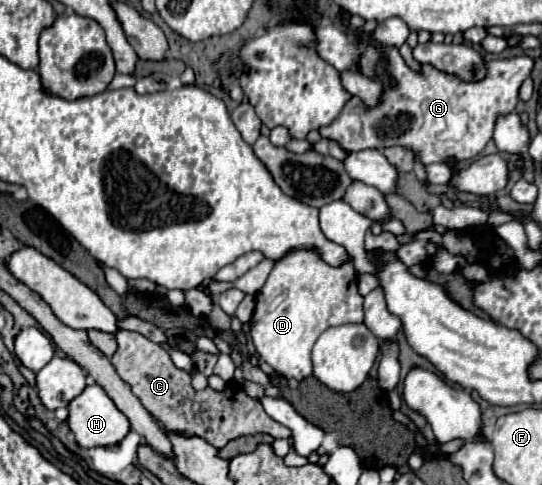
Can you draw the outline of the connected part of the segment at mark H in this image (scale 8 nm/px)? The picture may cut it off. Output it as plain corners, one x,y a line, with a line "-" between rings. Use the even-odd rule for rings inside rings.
88,385
78,397
74,397
68,403
68,427
76,437
76,443
82,449
90,449
90,447
106,447
106,445
116,445
120,443
126,433
130,431
130,423
124,417
124,413
114,405
114,401
106,395
106,391
100,385

